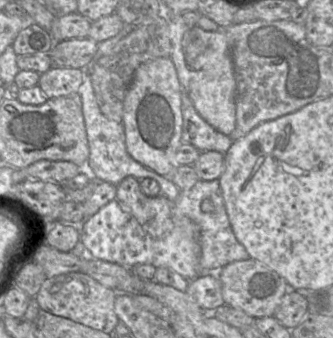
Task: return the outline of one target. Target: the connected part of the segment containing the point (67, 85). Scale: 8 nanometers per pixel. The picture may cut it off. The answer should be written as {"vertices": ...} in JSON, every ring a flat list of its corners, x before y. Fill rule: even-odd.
{"vertices":[[51,68,41,74,38,86,48,99,78,93,84,80,83,69]]}

